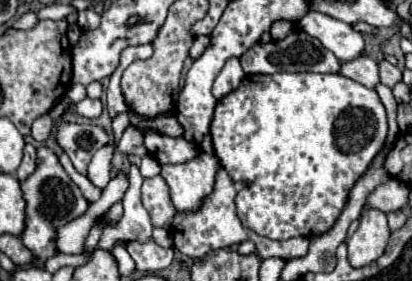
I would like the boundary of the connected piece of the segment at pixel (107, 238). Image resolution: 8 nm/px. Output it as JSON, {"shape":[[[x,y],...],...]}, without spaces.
{"shape":[[[130,165],[128,189],[122,197],[124,215],[116,225],[106,227],[102,231],[98,247],[112,249],[114,241],[118,241],[118,239],[140,241],[140,243],[146,243],[152,239],[152,223],[150,223],[148,211],[142,207],[142,201],[140,201],[140,185],[142,185],[140,169],[136,165]]]}

